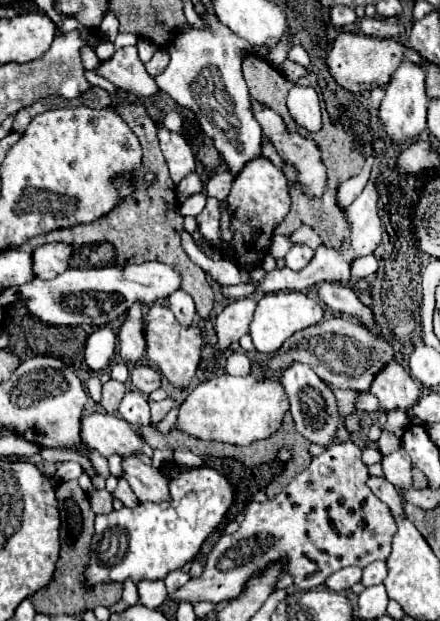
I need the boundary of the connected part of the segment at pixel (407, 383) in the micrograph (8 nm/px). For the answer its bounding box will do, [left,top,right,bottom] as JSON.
[369,360,421,412]

